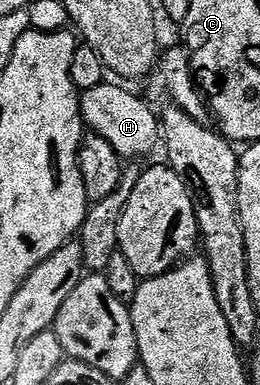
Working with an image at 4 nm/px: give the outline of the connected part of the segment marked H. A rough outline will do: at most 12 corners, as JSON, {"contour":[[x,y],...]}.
{"contour":[[120,86],[80,95],[89,131],[124,160],[162,142],[157,111]]}

